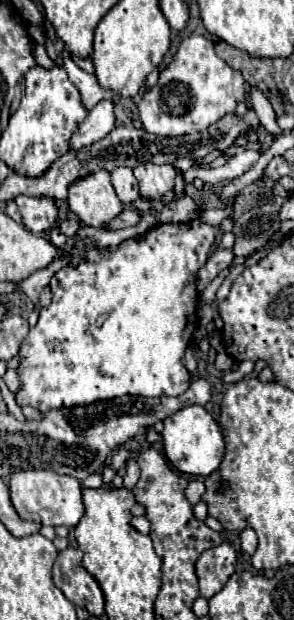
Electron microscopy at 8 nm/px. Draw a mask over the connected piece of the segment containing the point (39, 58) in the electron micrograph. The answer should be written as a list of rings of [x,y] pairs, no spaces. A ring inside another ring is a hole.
[[[34,40],[31,41],[33,43],[33,55],[36,63],[45,69],[51,69],[54,67],[55,62],[48,57],[45,48]]]

